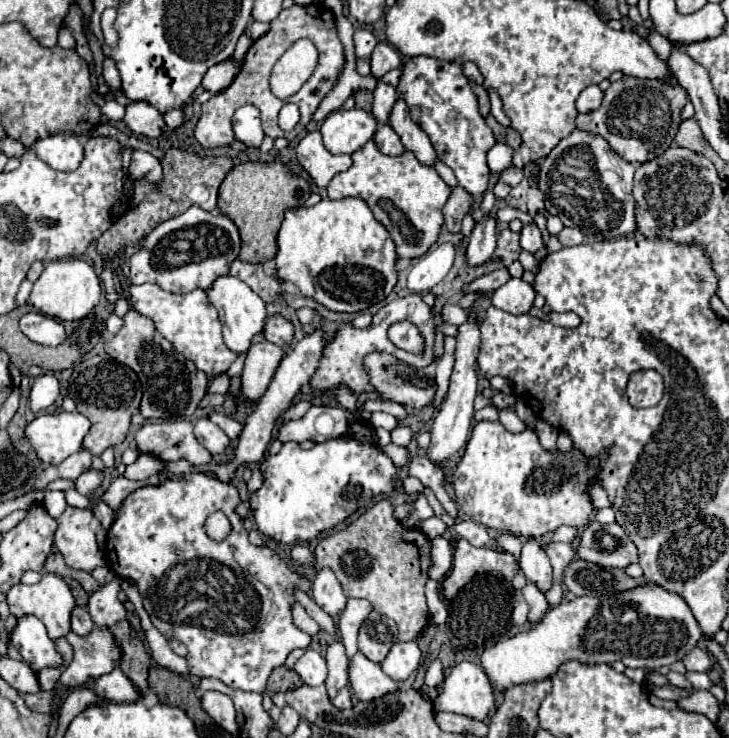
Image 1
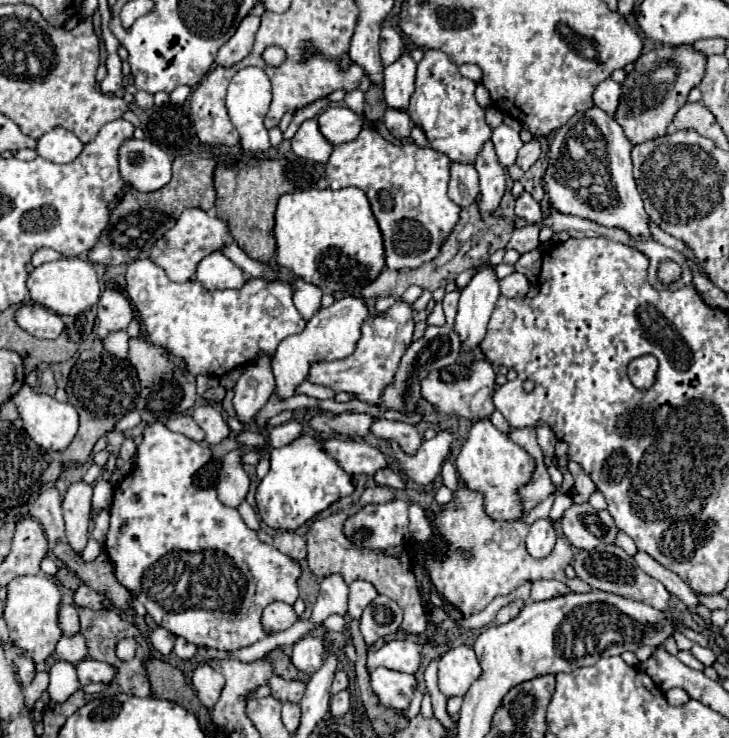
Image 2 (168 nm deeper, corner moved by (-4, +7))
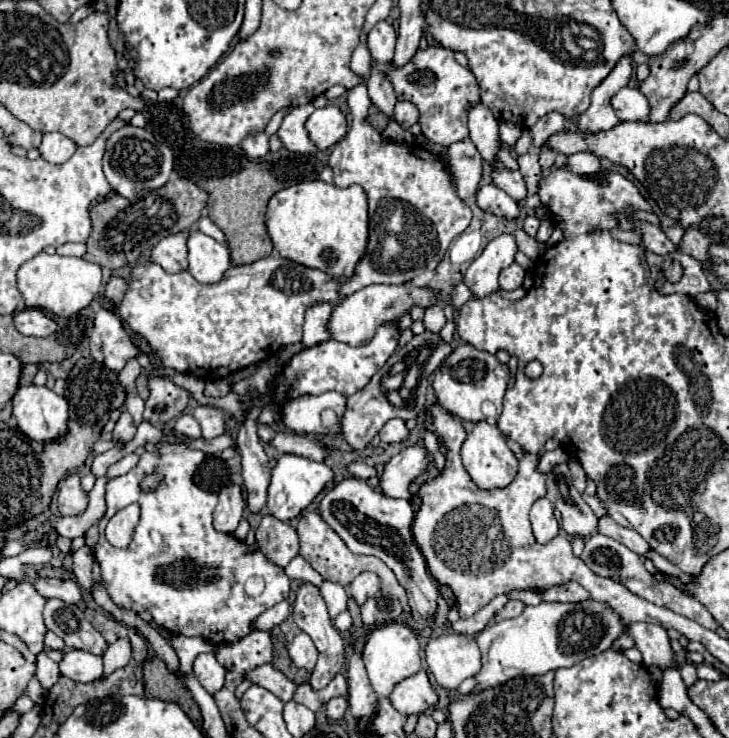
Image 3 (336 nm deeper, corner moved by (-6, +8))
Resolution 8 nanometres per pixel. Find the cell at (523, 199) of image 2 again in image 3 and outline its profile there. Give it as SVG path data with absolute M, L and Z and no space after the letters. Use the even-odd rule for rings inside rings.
M496 167L492 171L492 177L494 177L494 183L506 191L514 201L522 201L526 199L528 191L526 191L526 183L524 183L524 177L520 171L508 171L506 167Z

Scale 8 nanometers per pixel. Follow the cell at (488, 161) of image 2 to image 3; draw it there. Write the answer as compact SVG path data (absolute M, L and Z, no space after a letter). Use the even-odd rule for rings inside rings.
M482 103L472 107L468 113L468 129L470 129L470 139L480 151L482 159L490 165L496 165L498 149L502 147L502 143L498 135L498 121L494 119L492 111L486 109Z

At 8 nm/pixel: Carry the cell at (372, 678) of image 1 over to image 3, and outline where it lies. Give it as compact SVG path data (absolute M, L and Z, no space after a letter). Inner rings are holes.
M418 671L416 675L402 679L400 683L394 685L390 693L392 707L404 715L426 713L434 709L436 701L438 701L438 695L434 693L426 671Z

